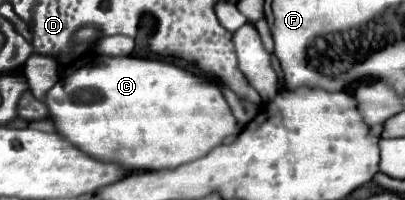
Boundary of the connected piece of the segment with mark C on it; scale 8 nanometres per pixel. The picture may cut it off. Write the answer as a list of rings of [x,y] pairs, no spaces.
[[[102,55],[96,63],[78,69],[64,81],[58,81],[48,91],[44,103],[48,105],[52,121],[62,137],[100,161],[120,163],[132,171],[180,167],[204,157],[226,137],[240,133],[230,105],[222,95],[220,81],[200,77],[180,65],[156,59]]]

